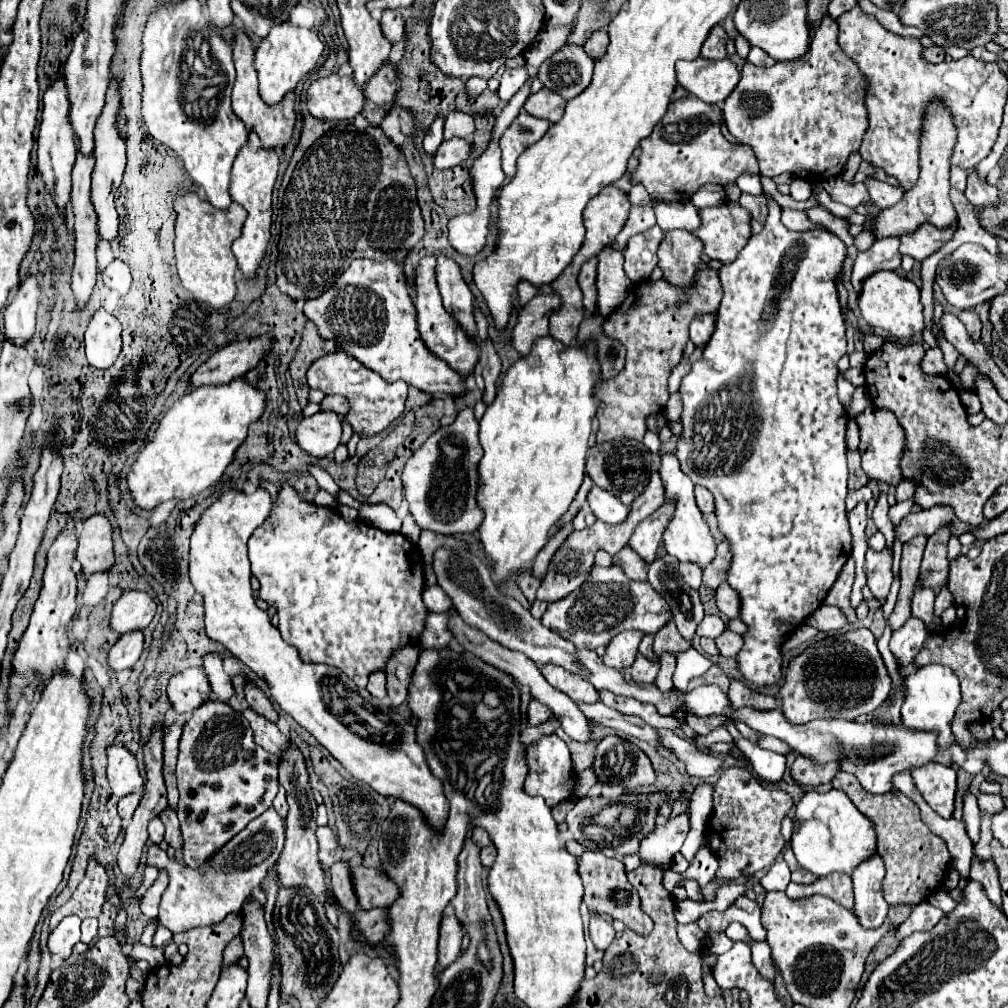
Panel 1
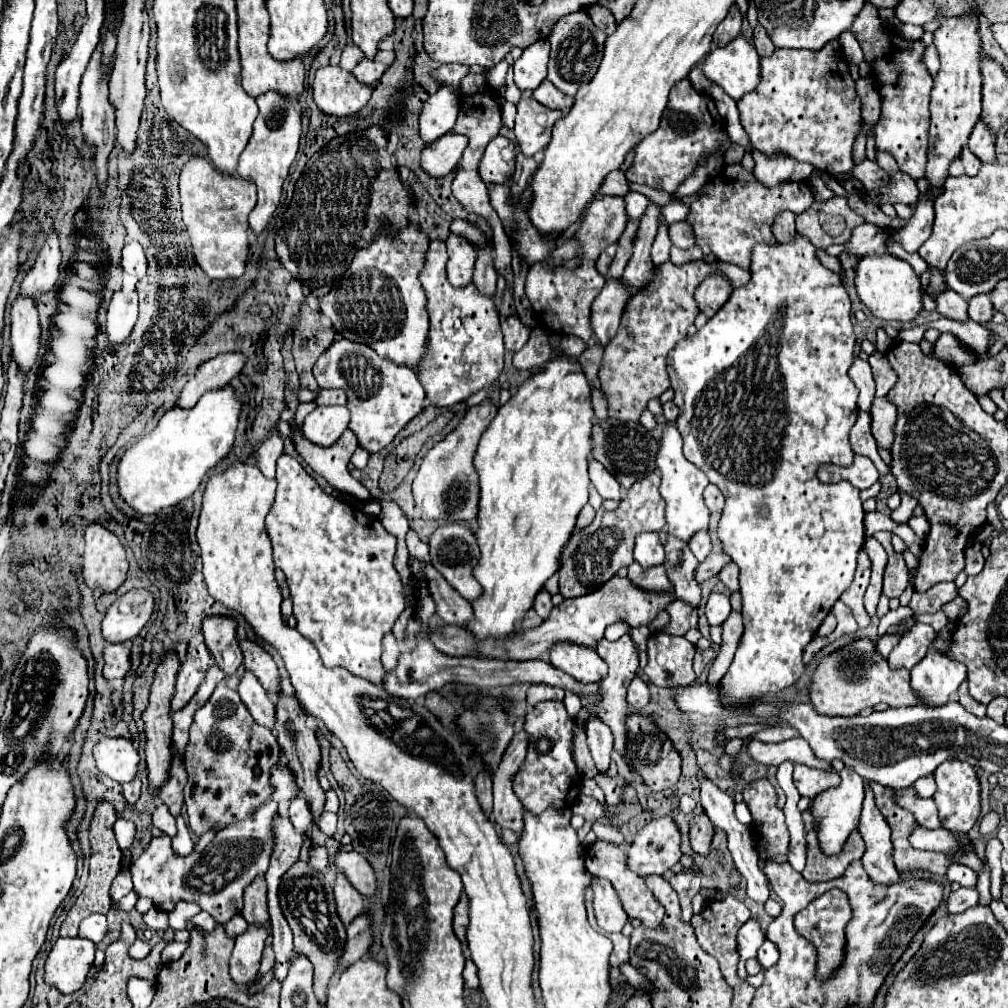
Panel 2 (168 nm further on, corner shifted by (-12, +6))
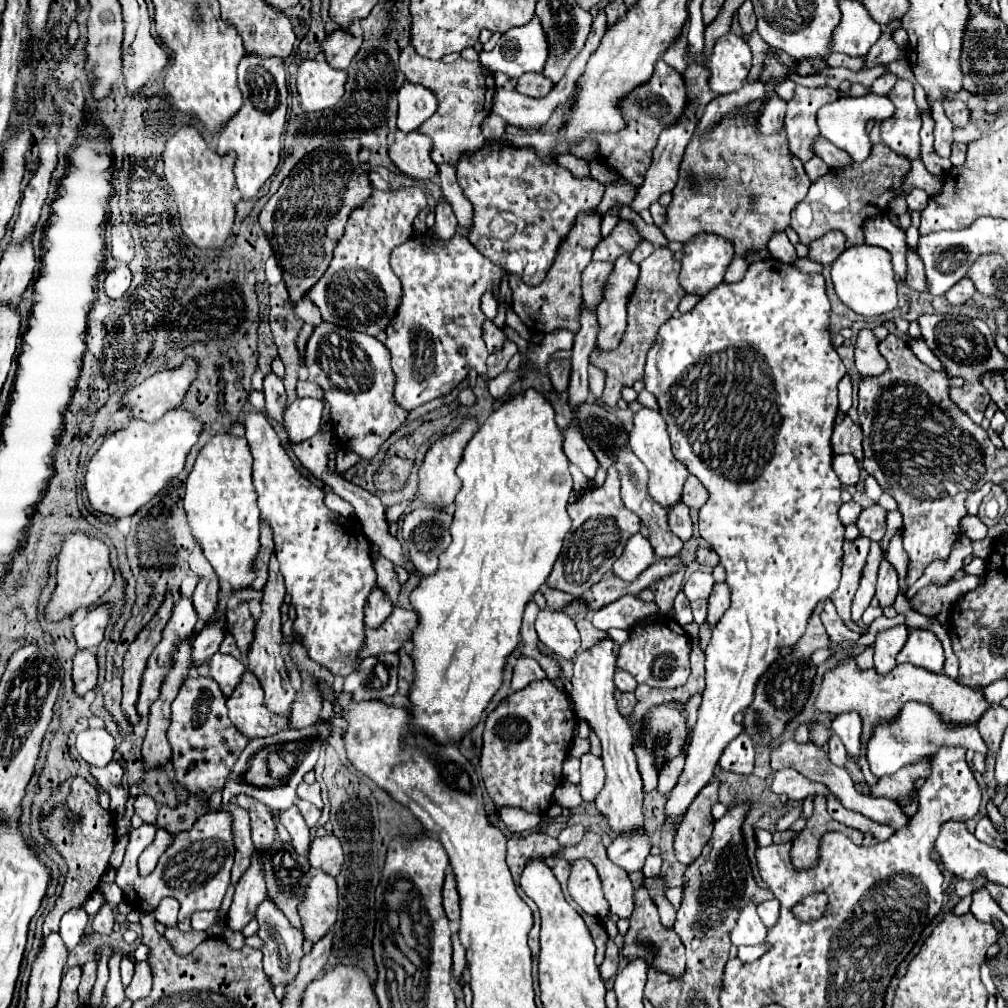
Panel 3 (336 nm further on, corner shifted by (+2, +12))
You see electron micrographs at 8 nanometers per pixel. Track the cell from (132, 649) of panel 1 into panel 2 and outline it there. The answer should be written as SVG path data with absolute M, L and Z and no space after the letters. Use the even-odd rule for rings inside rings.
M108 644L104 648L104 678L116 680L124 678L130 670L130 650L124 644Z

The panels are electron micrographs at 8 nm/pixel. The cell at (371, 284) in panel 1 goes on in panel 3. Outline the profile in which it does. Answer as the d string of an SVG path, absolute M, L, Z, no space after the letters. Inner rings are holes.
M420 186L390 192L374 190L366 204L350 214L346 232L334 248L330 268L308 292L308 298L318 306L324 322L364 332L368 336L378 336L388 328L402 296L400 280L390 268L390 252L414 234L414 218L424 206L426 194Z

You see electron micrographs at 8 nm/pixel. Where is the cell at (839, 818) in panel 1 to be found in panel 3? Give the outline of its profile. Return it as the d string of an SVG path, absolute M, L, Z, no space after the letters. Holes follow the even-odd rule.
M832 734L832 738L830 738L828 756L830 756L832 764L844 768L844 764L846 764L846 750L844 750L844 746L842 746L842 742L840 742L840 738L836 734Z

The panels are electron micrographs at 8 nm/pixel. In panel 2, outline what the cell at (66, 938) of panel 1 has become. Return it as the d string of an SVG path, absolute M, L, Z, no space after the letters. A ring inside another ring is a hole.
M58 938L48 954L44 966L44 982L58 988L62 994L72 994L82 988L92 962L96 946L82 938Z

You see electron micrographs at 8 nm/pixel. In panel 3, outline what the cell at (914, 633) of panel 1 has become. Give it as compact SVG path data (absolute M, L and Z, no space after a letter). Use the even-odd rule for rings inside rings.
M904 624L890 630L882 630L874 642L874 668L880 674L890 672L896 666L896 654L908 640L908 628Z

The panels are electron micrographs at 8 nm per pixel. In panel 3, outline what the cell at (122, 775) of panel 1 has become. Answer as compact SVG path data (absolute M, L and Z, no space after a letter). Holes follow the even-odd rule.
M88 728L88 730L84 730L84 732L78 734L76 748L78 748L80 756L82 756L90 766L100 766L100 768L104 768L106 764L112 762L116 744L114 744L114 736L108 734L104 728L102 728L102 730Z

